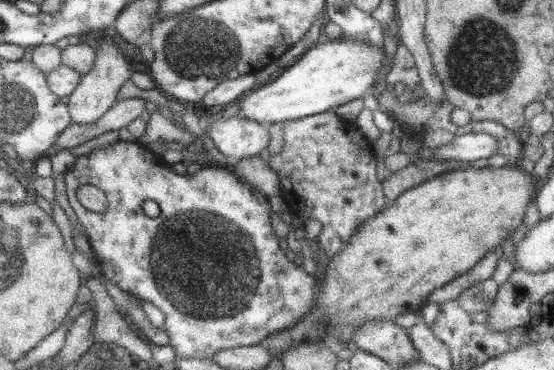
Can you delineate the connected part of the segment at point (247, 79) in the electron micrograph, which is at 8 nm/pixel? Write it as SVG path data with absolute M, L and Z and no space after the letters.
M243 74L235 79L229 79L217 83L213 89L209 89L201 101L205 105L222 105L228 106L234 104L243 95L245 91L249 91L255 83L254 74Z

